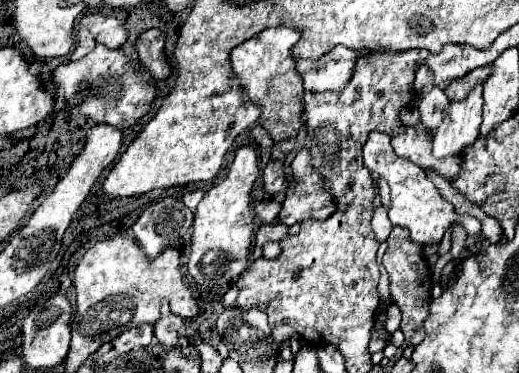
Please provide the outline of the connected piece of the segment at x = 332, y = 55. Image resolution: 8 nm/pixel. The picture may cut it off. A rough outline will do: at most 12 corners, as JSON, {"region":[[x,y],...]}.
{"region":[[336,46],[298,60],[304,90],[340,92],[364,52]]}

